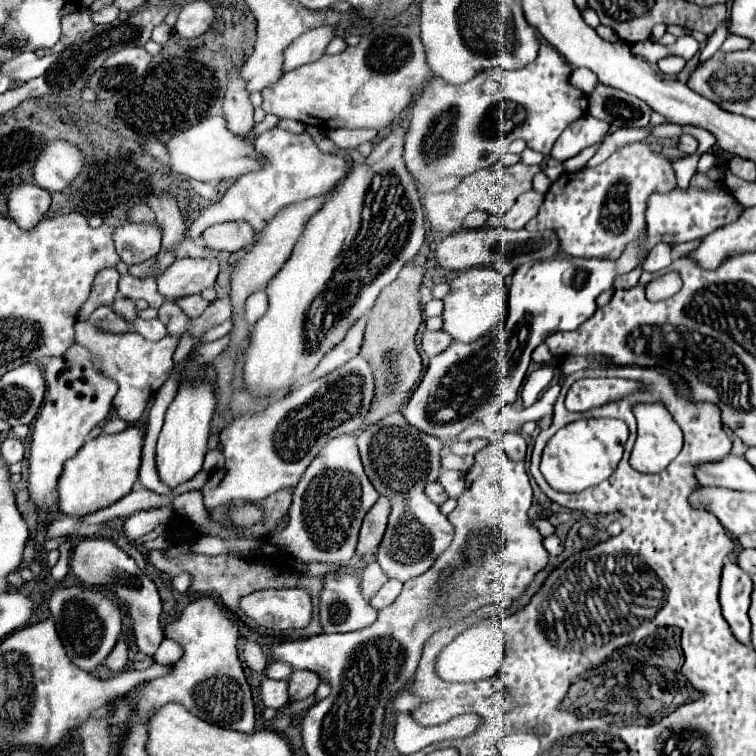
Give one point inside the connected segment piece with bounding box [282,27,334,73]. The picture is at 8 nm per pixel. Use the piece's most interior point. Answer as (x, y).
(308, 47)

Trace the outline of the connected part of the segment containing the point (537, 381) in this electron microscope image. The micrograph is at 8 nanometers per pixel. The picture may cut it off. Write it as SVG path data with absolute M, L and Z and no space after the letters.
M554 357L542 367L542 369L536 369L536 371L532 371L530 375L528 375L528 379L526 379L526 383L524 383L524 387L522 387L522 401L524 401L524 407L530 407L532 403L536 403L536 399L538 399L538 395L544 391L544 387L548 387L550 385L550 381L554 379L554 375L556 375L556 367L558 367L558 363L560 359Z

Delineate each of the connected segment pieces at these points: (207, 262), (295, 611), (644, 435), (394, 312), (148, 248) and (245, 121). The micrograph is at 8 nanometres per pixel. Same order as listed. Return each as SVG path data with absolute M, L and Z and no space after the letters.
M214 257L178 259L168 267L164 277L158 277L158 289L166 299L178 299L192 293L202 293L212 287L218 277L220 265Z
M260 589L240 599L242 611L274 631L302 629L312 619L312 601L304 589Z
M662 401L654 403L636 403L632 407L634 417L638 421L638 439L630 455L630 465L640 473L660 473L668 467L668 463L675 459L683 446L683 433L676 427L670 411L664 407Z
M408 263L400 271L400 277L380 297L376 299L376 305L372 307L372 313L368 317L366 333L364 333L364 345L360 349L360 355L372 365L376 375L376 395L372 401L372 413L368 413L368 421L364 425L372 425L386 417L388 413L400 411L402 405L412 395L414 387L420 383L422 377L422 359L418 355L414 337L422 323L422 309L420 309L420 285L424 279L426 269Z
M126 223L114 229L114 243L126 265L142 263L160 251L162 227L160 223Z
M238 69L232 71L228 91L224 97L224 119L228 123L228 131L232 131L238 137L246 137L254 127L254 107L248 99L248 93L244 93L244 81L240 81L236 73Z

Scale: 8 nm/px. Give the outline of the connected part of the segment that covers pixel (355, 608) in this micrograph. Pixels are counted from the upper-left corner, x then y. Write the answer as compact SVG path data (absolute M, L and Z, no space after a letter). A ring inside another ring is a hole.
M338 567L336 571L328 571L322 577L324 589L320 595L320 625L324 633L346 633L346 631L356 631L368 627L378 611L368 605L360 593L360 573L352 567Z

